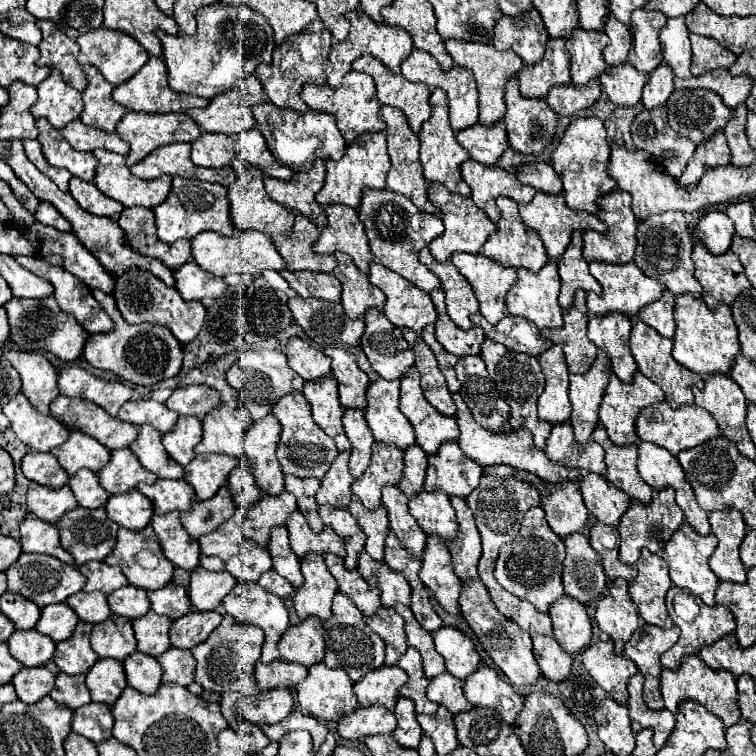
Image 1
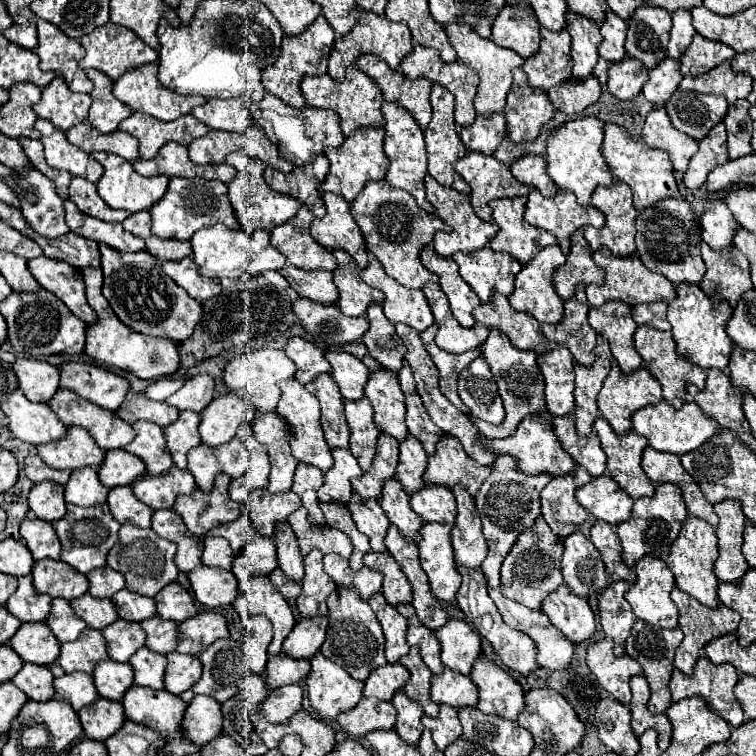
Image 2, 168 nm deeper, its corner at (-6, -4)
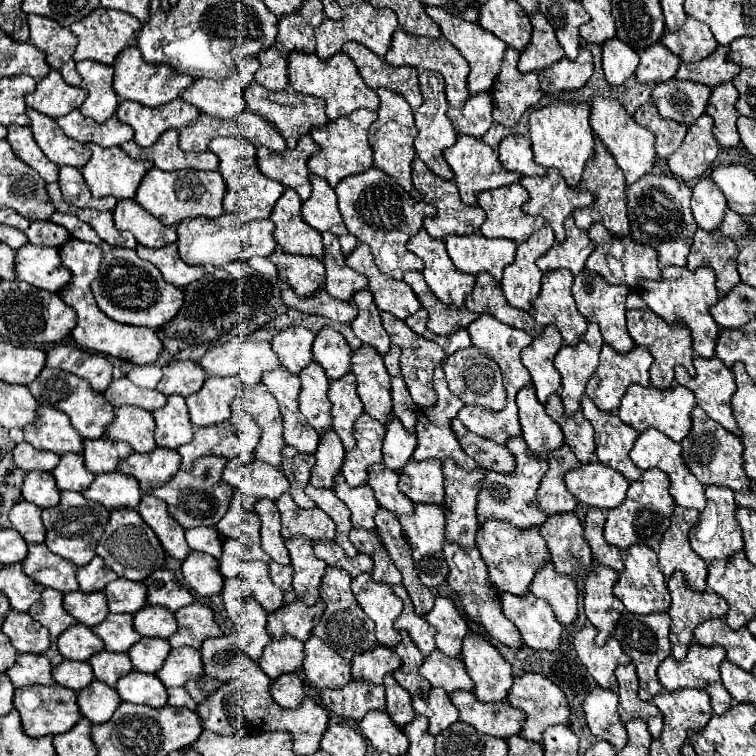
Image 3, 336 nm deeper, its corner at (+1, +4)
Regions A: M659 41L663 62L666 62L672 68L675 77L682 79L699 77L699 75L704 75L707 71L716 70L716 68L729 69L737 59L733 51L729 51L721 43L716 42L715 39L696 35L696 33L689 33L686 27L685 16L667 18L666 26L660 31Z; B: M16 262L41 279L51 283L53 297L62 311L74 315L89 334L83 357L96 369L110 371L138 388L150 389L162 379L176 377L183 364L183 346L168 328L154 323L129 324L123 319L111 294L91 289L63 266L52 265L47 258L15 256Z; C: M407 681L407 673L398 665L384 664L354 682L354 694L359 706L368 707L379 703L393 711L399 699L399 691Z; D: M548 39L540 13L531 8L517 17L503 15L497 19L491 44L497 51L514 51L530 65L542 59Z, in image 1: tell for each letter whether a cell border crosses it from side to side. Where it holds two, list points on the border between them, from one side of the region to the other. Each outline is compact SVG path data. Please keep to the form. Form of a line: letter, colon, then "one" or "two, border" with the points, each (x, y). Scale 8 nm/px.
A: two, border (689, 33), (689, 72), (693, 76)
B: two, border (91, 289), (93, 298), (111, 320), (113, 326), (107, 332), (89, 334)
C: one
D: one

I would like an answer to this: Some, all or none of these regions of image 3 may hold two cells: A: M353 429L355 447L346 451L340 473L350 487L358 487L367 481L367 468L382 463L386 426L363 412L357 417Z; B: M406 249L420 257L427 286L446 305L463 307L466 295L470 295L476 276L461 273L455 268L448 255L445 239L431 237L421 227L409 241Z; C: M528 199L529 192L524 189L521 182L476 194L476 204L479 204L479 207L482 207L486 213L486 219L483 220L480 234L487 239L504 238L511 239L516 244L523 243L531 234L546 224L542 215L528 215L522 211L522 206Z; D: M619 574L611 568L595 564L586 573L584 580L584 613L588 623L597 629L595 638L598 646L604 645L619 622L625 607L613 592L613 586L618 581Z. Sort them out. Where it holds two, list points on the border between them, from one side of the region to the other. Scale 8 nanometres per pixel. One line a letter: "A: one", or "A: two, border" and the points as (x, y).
A: one
B: one
C: one
D: one

